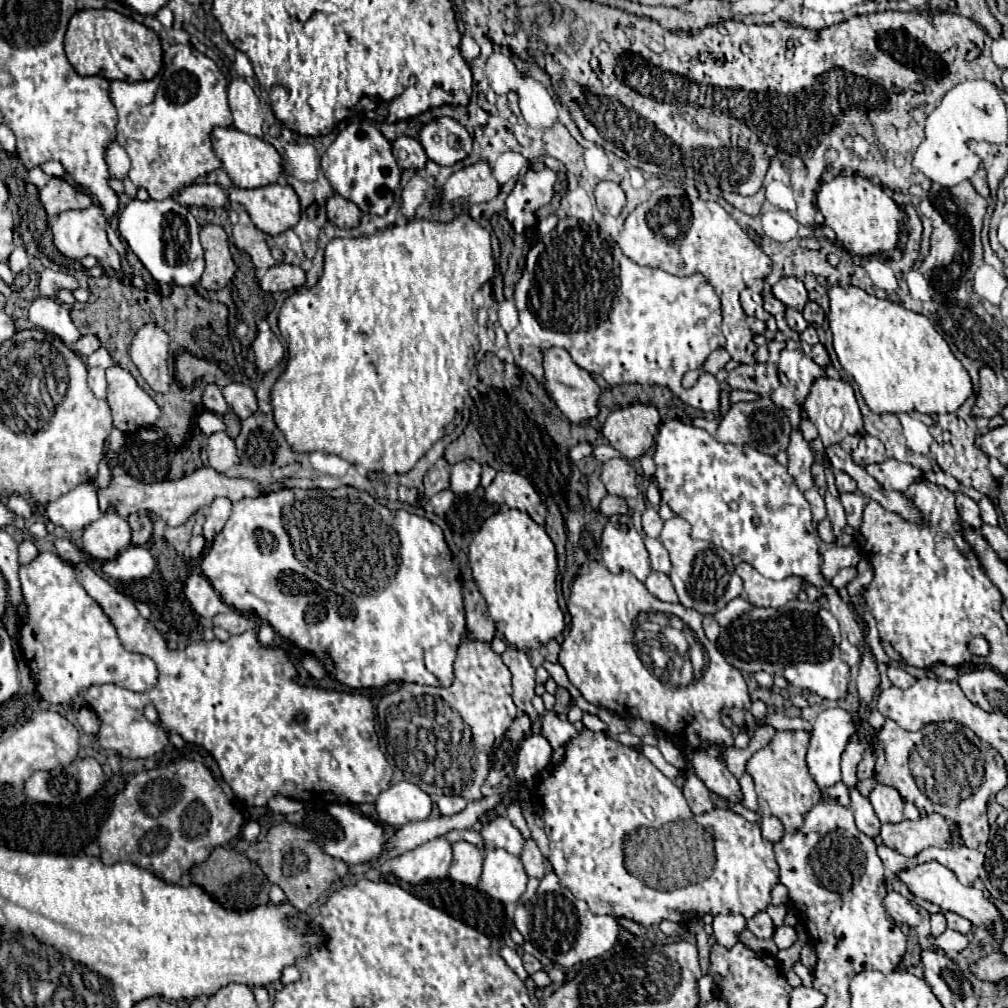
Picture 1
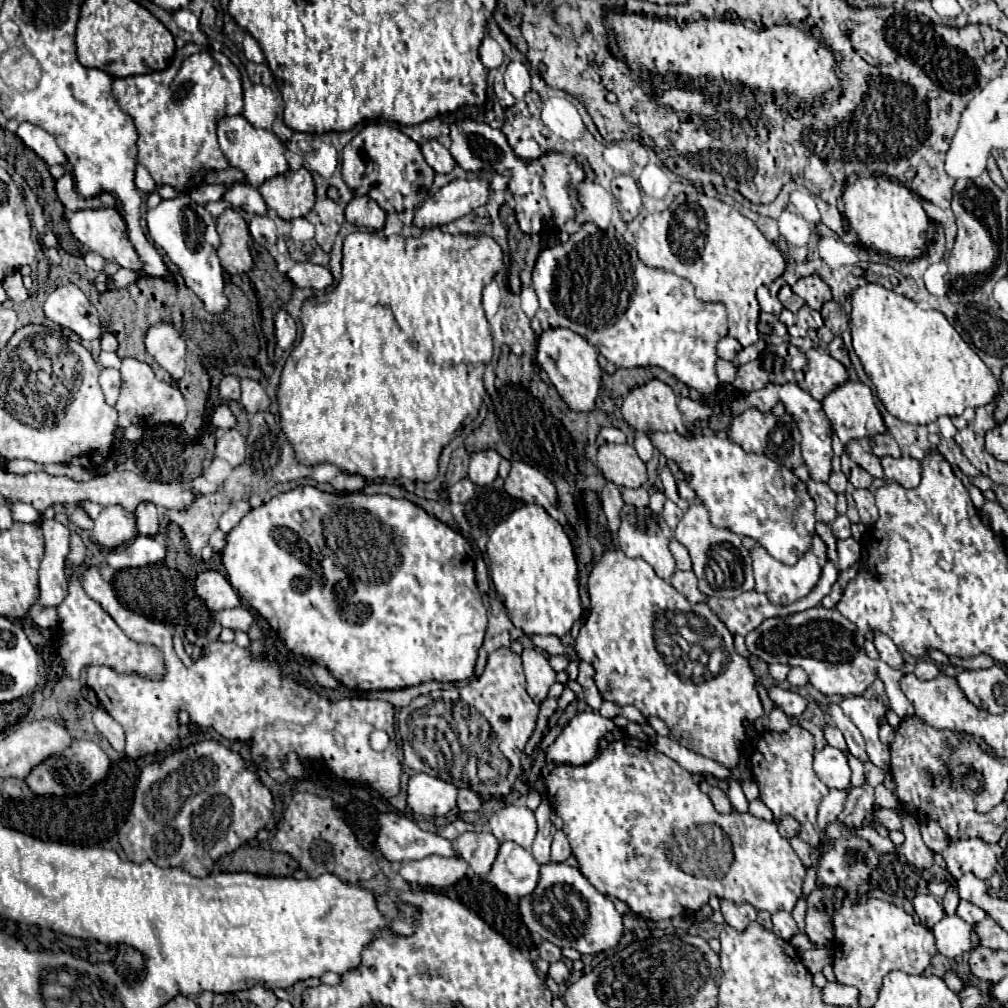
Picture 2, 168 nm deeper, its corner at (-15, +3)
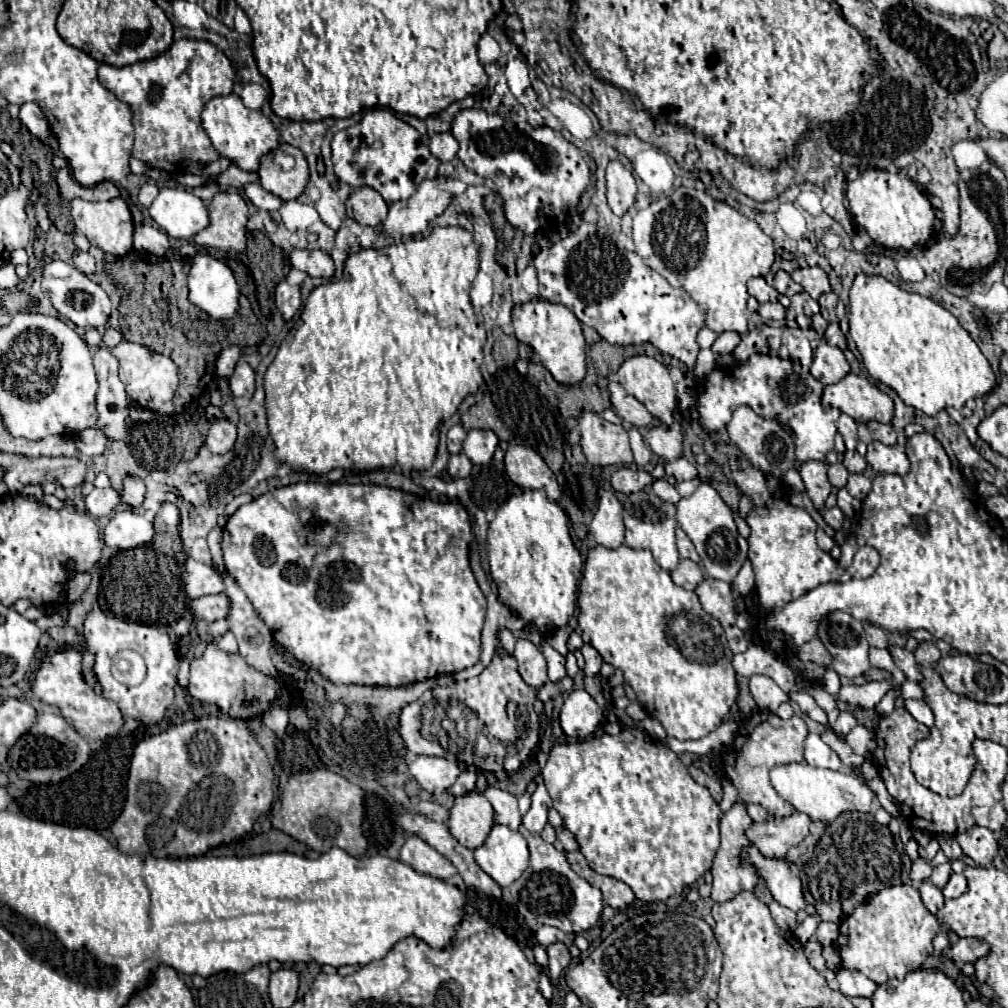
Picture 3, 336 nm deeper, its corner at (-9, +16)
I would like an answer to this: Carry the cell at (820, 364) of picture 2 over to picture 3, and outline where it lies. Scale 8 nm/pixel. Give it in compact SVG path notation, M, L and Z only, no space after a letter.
M820 342L814 350L814 360L810 366L810 374L822 384L834 384L850 372L850 364L846 362L840 348L834 348L826 342Z

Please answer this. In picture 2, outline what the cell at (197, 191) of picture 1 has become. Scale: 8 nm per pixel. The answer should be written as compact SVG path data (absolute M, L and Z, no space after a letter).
M234 183L224 199L230 201L232 207L240 207L246 213L252 213L252 215L266 215L266 211L268 211L268 207L264 205L264 199L260 197L258 189L248 185L248 183L246 185Z

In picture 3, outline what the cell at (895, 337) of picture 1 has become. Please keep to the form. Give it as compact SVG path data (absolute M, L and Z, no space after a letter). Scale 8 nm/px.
M856 276L850 288L850 336L862 354L862 362L868 374L874 380L890 386L906 406L922 410L928 416L938 414L946 406L962 408L966 400L988 394L996 384L996 376L988 360L970 338L970 334L946 308L930 298L906 292L882 276Z

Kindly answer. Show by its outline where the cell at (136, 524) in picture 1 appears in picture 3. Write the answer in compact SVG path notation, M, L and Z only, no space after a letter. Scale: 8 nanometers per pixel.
M128 476L124 480L124 492L122 492L122 502L124 504L128 504L132 508L138 508L144 502L144 494L146 494L146 488L144 488L144 482L140 478Z

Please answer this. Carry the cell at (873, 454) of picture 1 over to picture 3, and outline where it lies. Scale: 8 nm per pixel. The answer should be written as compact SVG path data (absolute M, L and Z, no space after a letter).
M870 422L868 424L868 430L872 434L874 440L882 442L882 444L888 444L888 446L894 446L896 444L896 432L890 424L880 424L880 422Z

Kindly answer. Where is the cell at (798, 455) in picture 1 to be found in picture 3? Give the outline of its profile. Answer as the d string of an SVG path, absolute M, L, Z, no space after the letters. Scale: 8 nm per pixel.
M754 356L754 360L750 360L746 366L734 366L734 372L730 368L716 368L706 378L704 392L696 404L700 412L698 422L702 422L708 432L718 434L732 418L732 412L738 406L748 404L756 414L776 418L782 426L788 422L790 430L796 434L798 460L824 462L826 454L834 448L836 422L840 412L836 408L824 408L820 404L820 396L822 384L818 384L818 380L814 380L792 360L778 360L776 356Z

